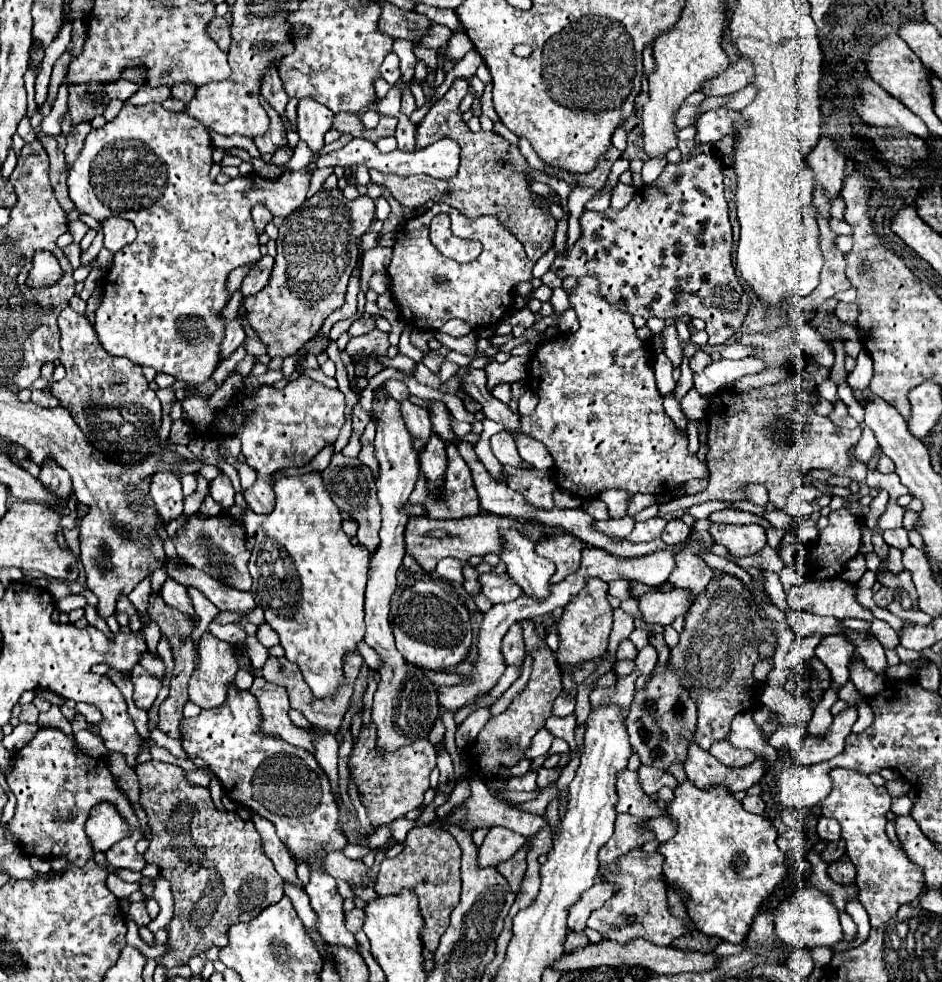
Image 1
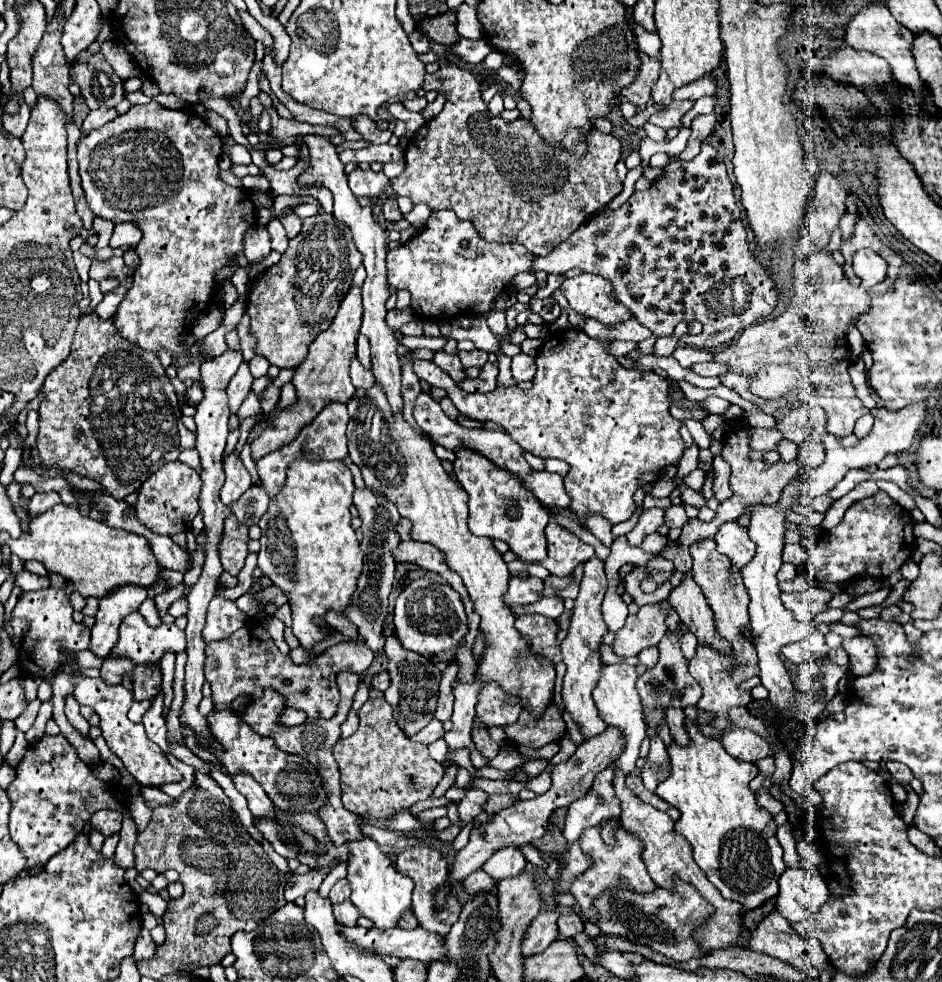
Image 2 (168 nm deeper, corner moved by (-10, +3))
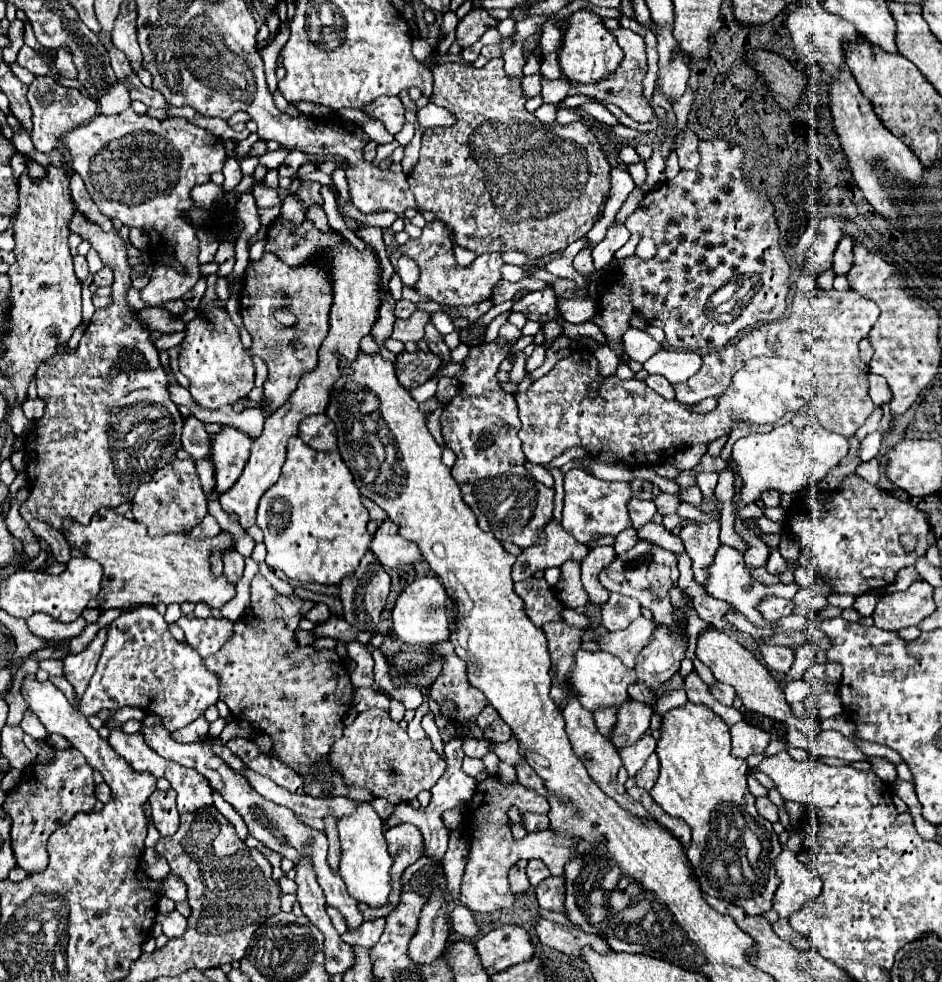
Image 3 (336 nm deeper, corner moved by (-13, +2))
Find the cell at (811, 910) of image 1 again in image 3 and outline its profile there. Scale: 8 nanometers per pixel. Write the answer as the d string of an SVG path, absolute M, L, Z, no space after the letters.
M783 849L779 853L779 857L775 861L775 873L781 879L781 883L773 897L773 911L777 911L779 917L789 917L797 909L801 909L801 905L805 905L805 901L811 901L813 897L817 897L817 893L821 893L819 875L813 869L809 869L807 865L803 865L801 861L797 861L795 853L791 849Z

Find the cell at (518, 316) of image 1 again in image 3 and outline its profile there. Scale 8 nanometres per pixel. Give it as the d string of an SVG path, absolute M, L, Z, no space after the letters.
M547 321L545 325L543 325L543 329L545 329L545 339L547 341L555 341L561 333L563 333L563 325L559 323L559 321Z

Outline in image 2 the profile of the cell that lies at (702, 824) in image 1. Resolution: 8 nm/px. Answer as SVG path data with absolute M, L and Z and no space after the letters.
M686 720L686 728L692 744L686 748L670 746L672 774L658 784L656 794L680 810L676 832L688 840L692 858L708 880L724 898L740 902L742 912L754 910L778 894L778 878L786 870L776 838L778 826L748 788L758 768L728 756L718 740L702 736L690 720Z

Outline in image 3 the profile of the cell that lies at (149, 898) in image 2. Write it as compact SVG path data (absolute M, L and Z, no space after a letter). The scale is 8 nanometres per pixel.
M171 911L169 915L157 915L157 923L163 927L163 933L171 937L181 937L187 929L187 919L179 911Z

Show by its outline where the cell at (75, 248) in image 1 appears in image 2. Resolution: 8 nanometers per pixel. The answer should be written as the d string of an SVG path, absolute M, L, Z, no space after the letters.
M74 252L74 264L76 264L76 270L78 270L78 274L80 274L80 280L82 280L82 282L88 282L90 260L88 260L82 252Z

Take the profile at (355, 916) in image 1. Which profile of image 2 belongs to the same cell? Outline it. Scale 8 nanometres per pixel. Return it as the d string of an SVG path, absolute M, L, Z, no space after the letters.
M342 902L334 906L334 916L338 922L346 926L356 926L356 920L360 918L360 910L352 902Z

